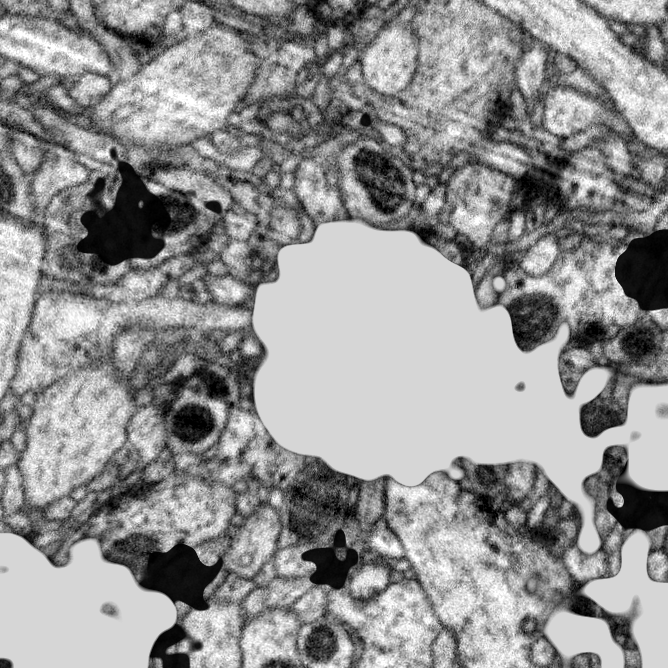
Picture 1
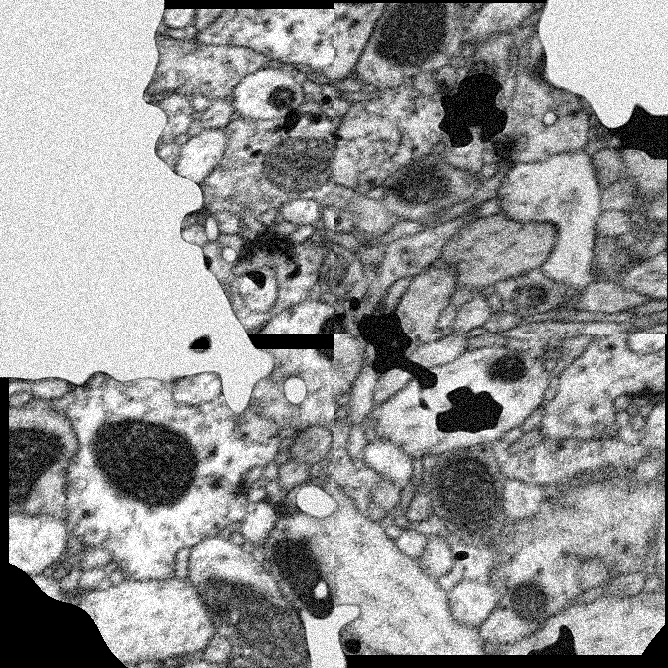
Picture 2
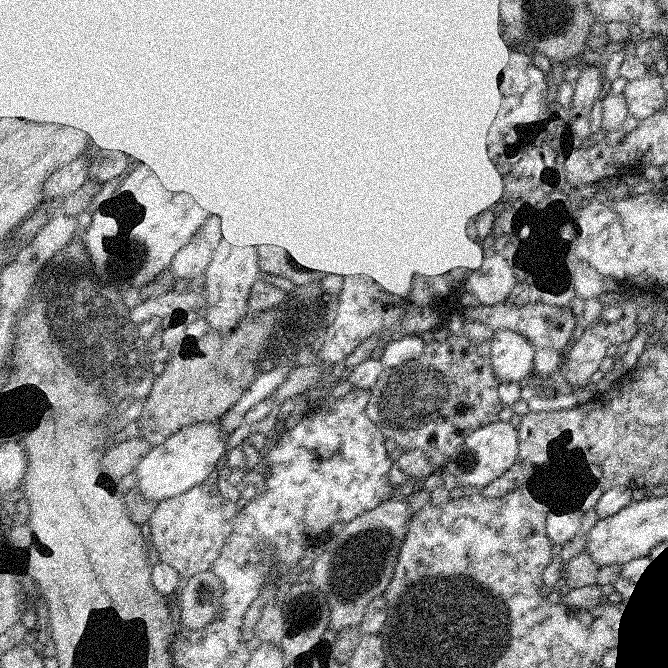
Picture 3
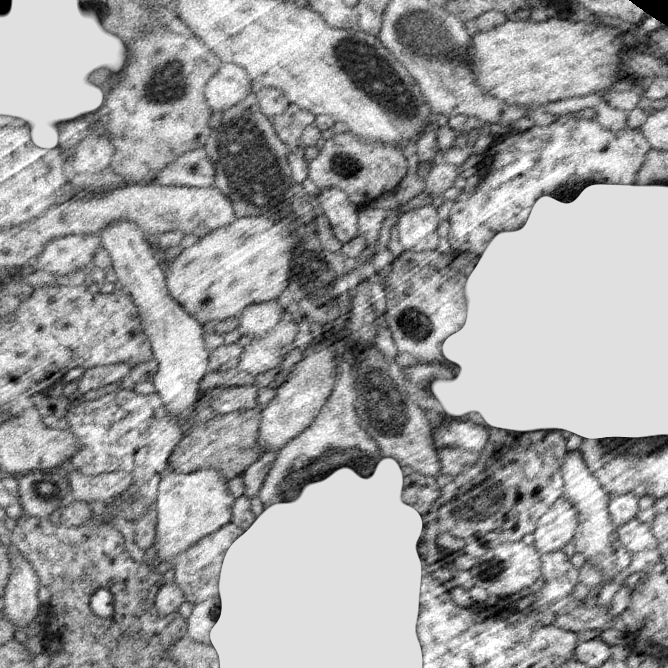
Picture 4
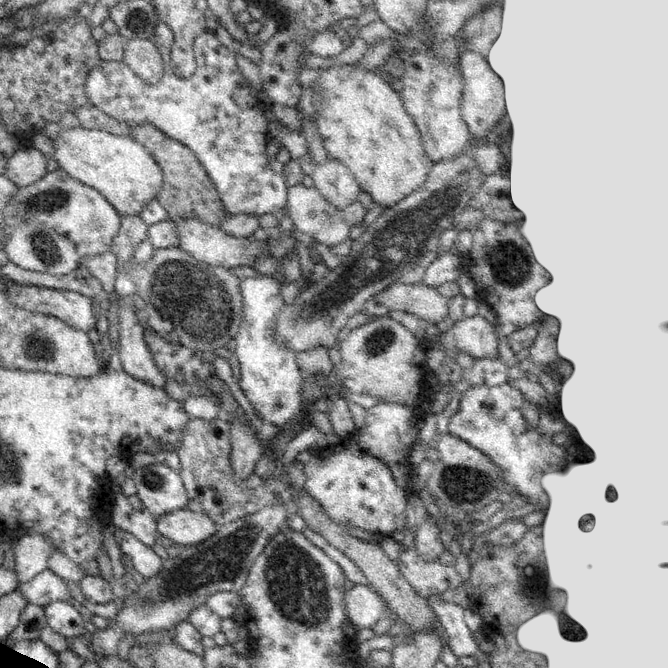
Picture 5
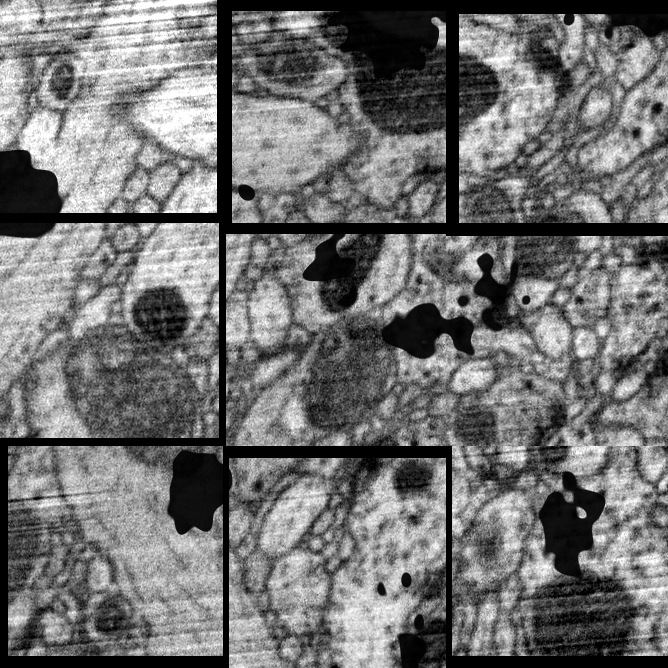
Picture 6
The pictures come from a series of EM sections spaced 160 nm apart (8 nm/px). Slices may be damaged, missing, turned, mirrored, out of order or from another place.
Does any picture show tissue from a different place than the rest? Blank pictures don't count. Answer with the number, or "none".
none

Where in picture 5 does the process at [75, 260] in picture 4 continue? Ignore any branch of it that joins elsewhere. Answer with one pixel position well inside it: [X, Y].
[400, 8]

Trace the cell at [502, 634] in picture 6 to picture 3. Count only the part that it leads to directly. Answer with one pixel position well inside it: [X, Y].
[369, 659]

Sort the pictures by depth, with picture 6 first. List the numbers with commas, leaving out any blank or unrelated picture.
6, 3, 2, 4, 5, 1

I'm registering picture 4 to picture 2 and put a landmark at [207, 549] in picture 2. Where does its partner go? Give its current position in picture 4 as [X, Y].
[511, 123]

